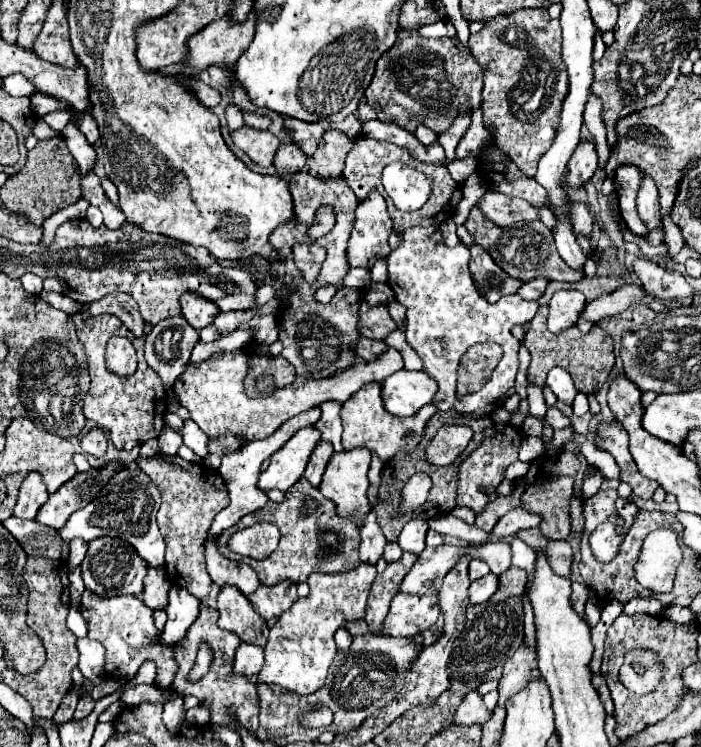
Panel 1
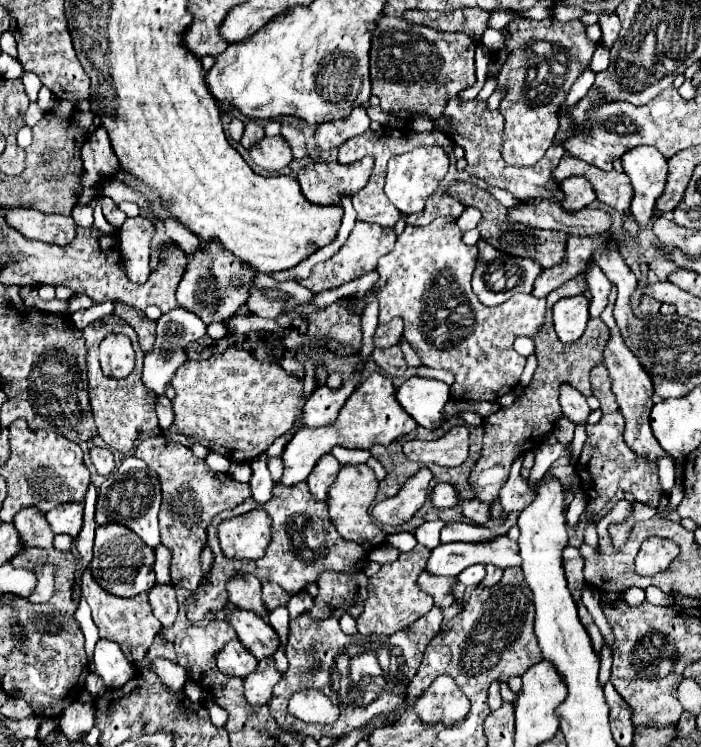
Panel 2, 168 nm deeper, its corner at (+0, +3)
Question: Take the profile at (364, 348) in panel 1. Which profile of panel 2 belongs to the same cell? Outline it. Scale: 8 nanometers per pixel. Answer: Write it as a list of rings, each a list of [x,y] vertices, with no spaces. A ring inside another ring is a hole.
[[[392,346],[392,348],[386,348],[386,350],[376,348],[374,354],[372,354],[372,360],[374,360],[374,362],[382,368],[382,372],[388,374],[388,376],[402,376],[402,374],[406,372],[406,368],[408,368],[400,346]]]

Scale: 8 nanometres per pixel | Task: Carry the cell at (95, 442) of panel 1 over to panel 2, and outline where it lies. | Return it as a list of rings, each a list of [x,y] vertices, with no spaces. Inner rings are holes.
[[[94,448],[90,452],[92,456],[92,464],[96,468],[98,474],[102,476],[110,476],[114,472],[114,458],[112,458],[112,452],[106,450],[106,448]]]

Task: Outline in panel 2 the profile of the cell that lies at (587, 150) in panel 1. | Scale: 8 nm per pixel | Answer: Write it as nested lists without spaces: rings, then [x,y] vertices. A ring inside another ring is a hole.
[[[572,176],[570,180],[564,180],[560,190],[564,192],[562,208],[568,212],[578,212],[596,200],[592,184],[588,184],[588,180],[584,180],[582,176]]]

